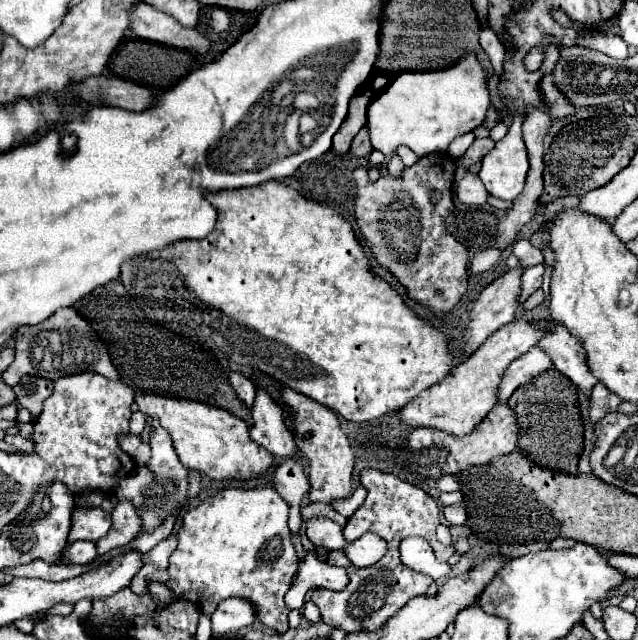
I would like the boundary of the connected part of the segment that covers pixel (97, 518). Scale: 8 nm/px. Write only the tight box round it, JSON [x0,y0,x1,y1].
[68,506,110,544]

